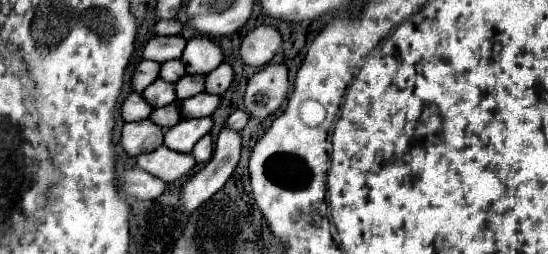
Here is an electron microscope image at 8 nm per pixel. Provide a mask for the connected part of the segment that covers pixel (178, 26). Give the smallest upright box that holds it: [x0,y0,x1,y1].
[157,18,183,36]

